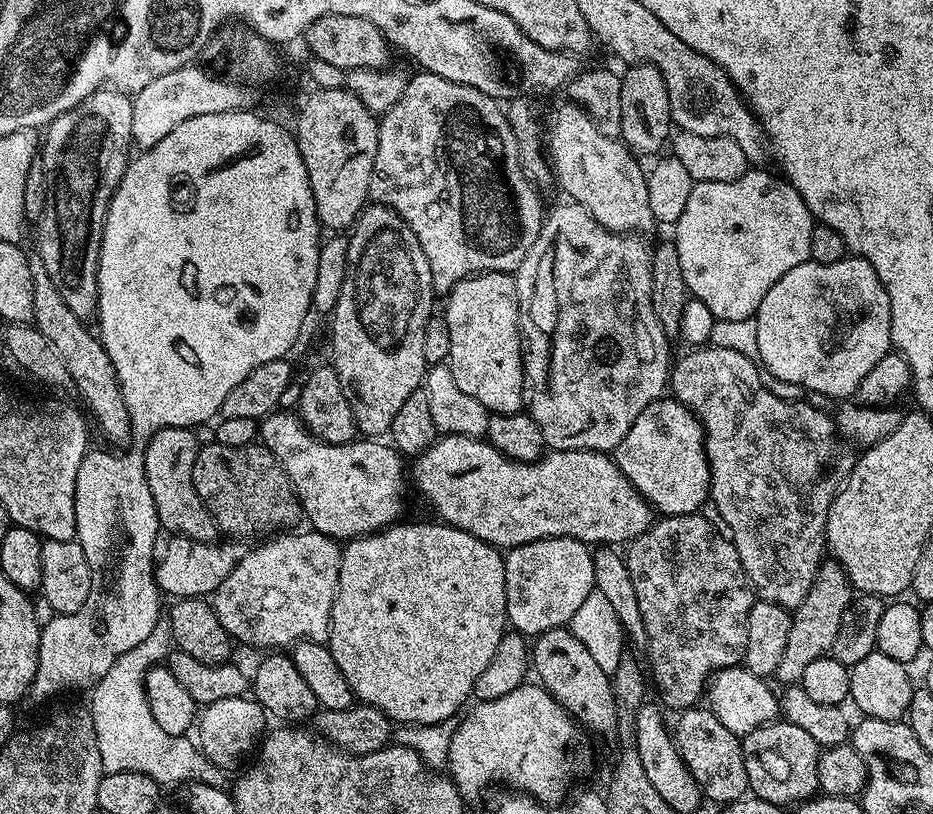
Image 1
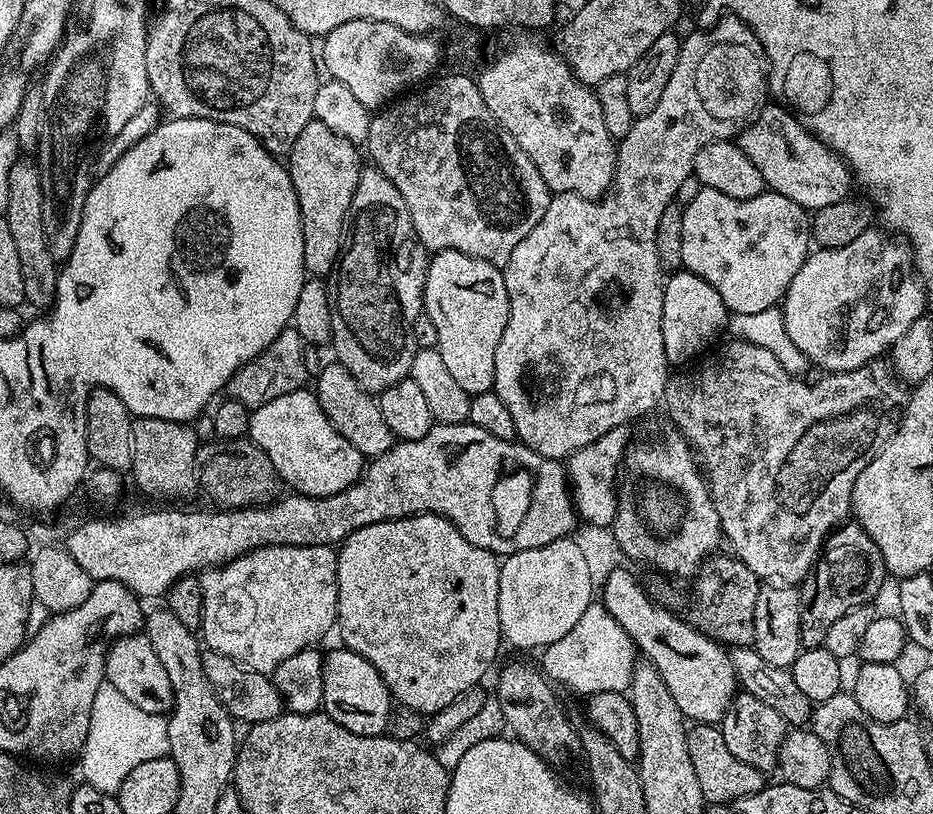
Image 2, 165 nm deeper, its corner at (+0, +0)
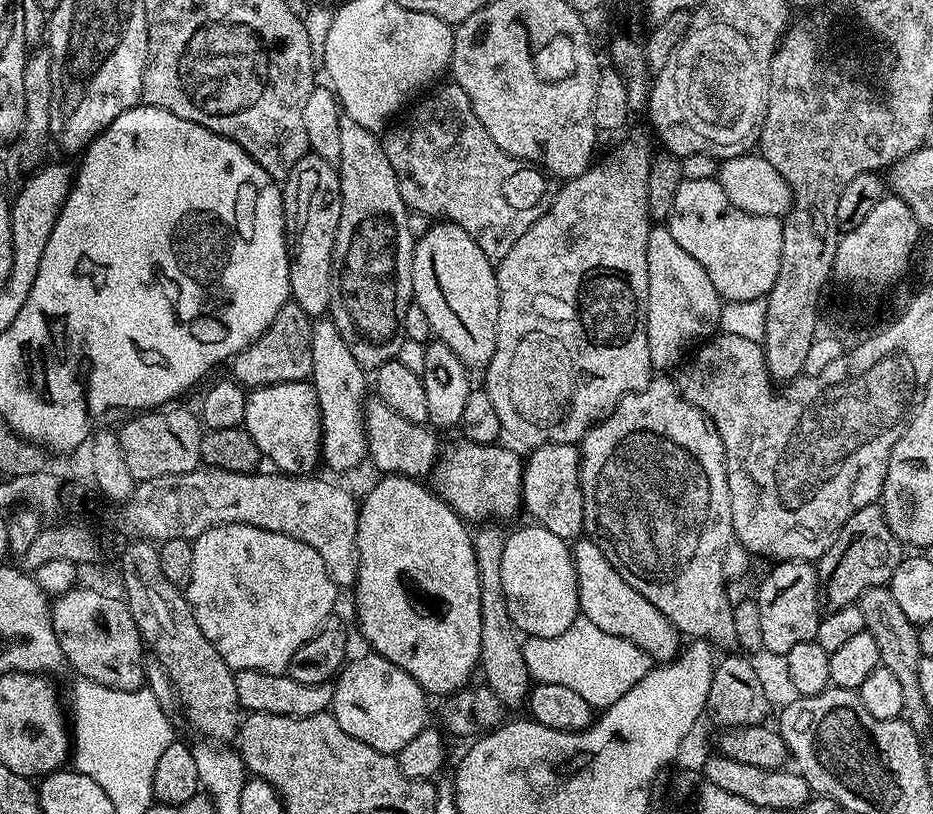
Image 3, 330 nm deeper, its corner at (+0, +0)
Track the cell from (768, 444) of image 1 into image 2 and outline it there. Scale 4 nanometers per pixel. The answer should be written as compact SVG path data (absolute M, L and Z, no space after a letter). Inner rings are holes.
M732 338L729 341L729 344L722 345L717 352L709 351L691 366L684 366L673 371L666 382L662 408L663 411L668 411L669 418L676 423L673 424L675 431L679 432L692 447L704 478L708 482L708 493L712 495L714 510L718 510L723 539L733 548L729 549L736 559L750 566L750 570L754 570L754 574L760 577L761 581L796 586L812 569L829 532L833 531L851 513L854 482L858 482L858 474L862 474L862 470L870 466L872 459L882 451L884 444L890 442L890 438L896 433L896 428L900 425L901 418L904 417L904 408L908 404L910 392L892 371L891 363L883 359L871 360L868 364L863 364L861 368L855 368L849 372L824 374L821 375L822 378L817 384L807 384L809 382L807 379L786 374L786 370L778 366L778 358L774 358L770 350L762 350L762 346L754 346L745 340Z

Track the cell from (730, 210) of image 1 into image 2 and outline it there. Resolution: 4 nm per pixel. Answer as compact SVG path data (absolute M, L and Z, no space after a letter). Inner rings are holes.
M701 187L700 192L694 194L694 202L683 205L683 209L682 265L687 271L697 275L698 278L704 279L718 292L719 297L722 298L725 302L725 306L728 307L729 313L759 314L761 310L775 308L783 301L786 290L790 286L790 282L794 282L794 274L798 274L802 262L810 255L810 216L802 206L798 206L798 202L790 202L790 198L786 198L782 194L778 194L771 190L762 191L754 198L739 200L738 198L726 198L726 194L722 194L713 188Z

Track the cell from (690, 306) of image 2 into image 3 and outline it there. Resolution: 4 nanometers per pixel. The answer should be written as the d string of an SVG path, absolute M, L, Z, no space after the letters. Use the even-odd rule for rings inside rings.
M653 225L647 238L647 342L653 369L668 370L677 366L689 352L709 339L720 325L724 302L710 276L670 234L667 225Z

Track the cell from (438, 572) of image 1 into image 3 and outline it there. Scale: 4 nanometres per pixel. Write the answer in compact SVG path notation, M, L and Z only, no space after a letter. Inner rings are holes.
M384 474L379 477L380 481L365 494L364 500L359 501L358 507L358 534L356 535L356 557L358 558L358 570L356 571L356 620L360 623L360 632L364 640L369 644L371 651L377 656L394 662L410 678L422 686L425 693L436 698L444 698L469 683L472 671L477 671L480 662L480 651L482 650L482 586L480 585L480 571L472 545L473 533L469 525L449 506L444 499L436 495L431 487L428 488L419 479L411 476L398 476L395 474Z

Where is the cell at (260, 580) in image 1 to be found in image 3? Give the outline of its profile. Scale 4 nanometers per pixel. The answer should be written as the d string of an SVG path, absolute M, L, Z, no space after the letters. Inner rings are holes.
M249 524L214 526L192 541L192 549L194 570L190 570L186 595L198 626L202 626L202 634L210 638L214 650L218 650L229 668L236 672L287 673L290 658L294 658L298 646L309 640L335 609L332 607L336 604L338 586L332 581L318 550L286 534Z

